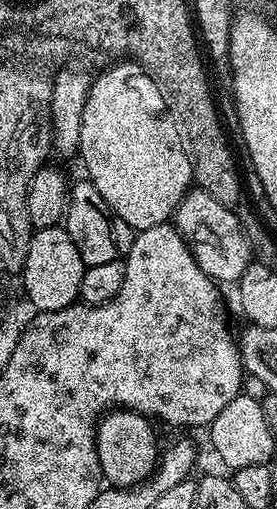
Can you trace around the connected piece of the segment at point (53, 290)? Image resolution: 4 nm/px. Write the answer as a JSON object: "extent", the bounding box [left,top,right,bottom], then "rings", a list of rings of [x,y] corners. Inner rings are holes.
{"extent":[20,227,87,312],"rings":[[[65,227],[40,228],[35,231],[28,246],[28,258],[20,273],[22,288],[30,304],[38,312],[64,310],[79,299],[80,278],[84,278],[87,266],[76,250],[76,242],[68,238]]]}

